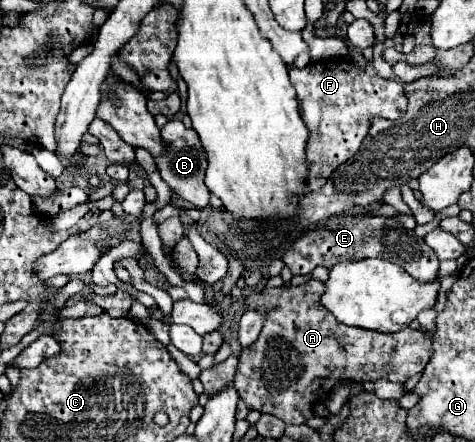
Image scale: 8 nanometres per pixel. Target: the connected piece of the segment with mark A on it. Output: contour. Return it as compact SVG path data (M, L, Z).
M309 280L301 286L265 288L261 292L251 292L245 298L247 310L267 308L261 336L253 346L243 348L235 374L235 388L249 410L273 414L285 424L305 424L313 418L317 400L325 400L337 382L375 382L387 378L403 384L411 376L423 372L431 360L435 308L418 314L417 320L425 332L405 328L397 334L373 334L371 330L341 326L341 322L321 306L319 300L323 292L323 282Z

